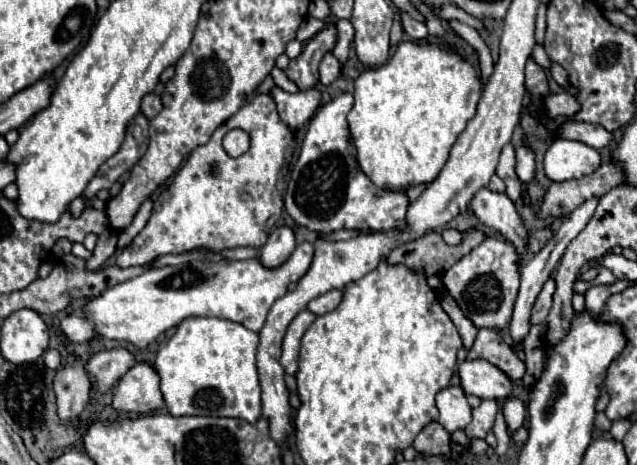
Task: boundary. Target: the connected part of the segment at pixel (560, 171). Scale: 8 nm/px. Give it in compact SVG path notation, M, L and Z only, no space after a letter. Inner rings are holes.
M554 139L544 155L544 173L550 181L562 183L592 175L600 167L600 153L586 143Z

